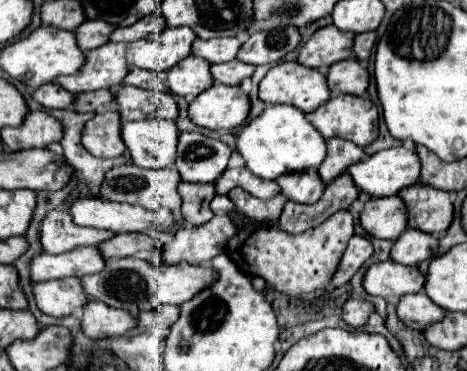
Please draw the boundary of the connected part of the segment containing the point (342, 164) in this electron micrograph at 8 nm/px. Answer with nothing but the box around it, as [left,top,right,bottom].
[318,137,368,183]

